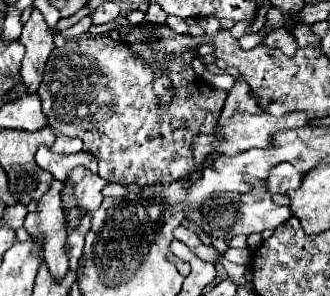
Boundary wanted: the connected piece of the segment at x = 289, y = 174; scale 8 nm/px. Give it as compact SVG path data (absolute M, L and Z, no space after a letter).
M283 162L267 174L265 186L271 194L287 194L289 190L295 190L301 186L301 178L303 174L293 164Z

